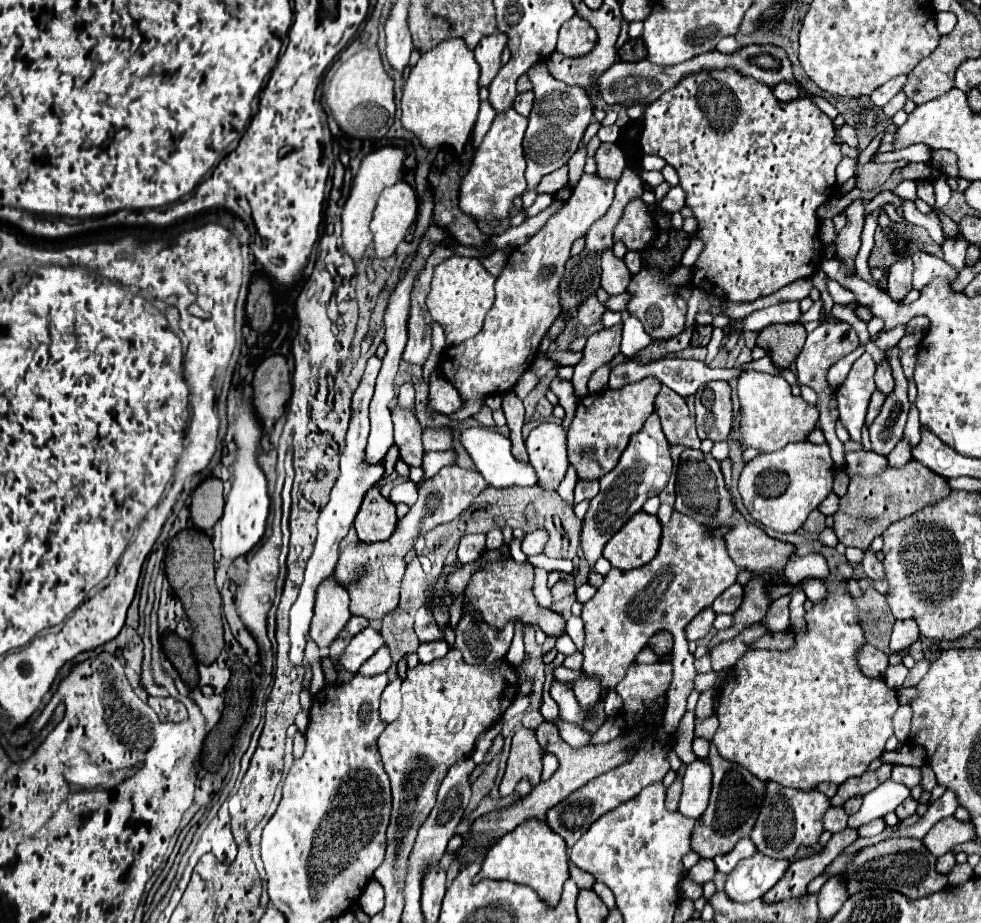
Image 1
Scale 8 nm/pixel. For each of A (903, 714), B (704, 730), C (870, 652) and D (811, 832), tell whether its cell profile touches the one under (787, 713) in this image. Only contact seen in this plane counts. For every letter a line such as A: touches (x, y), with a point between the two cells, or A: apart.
A: touches (892, 719)
B: touches (717, 726)
C: touches (861, 669)
D: touches (790, 787)

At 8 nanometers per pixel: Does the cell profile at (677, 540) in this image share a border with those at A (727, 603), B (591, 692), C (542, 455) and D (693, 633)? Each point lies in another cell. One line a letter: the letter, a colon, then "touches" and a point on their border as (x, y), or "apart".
A: touches (722, 593)
B: touches (595, 678)
C: apart
D: touches (690, 621)

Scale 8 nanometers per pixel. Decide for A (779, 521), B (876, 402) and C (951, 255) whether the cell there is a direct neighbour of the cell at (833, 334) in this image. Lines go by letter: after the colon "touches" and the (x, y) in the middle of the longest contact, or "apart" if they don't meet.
A: touches (830, 455)
B: apart
C: apart

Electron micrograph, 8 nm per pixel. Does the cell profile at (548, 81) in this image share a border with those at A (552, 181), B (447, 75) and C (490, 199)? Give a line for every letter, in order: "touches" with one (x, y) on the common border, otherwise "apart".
A: touches (548, 173)
B: apart
C: touches (523, 154)

